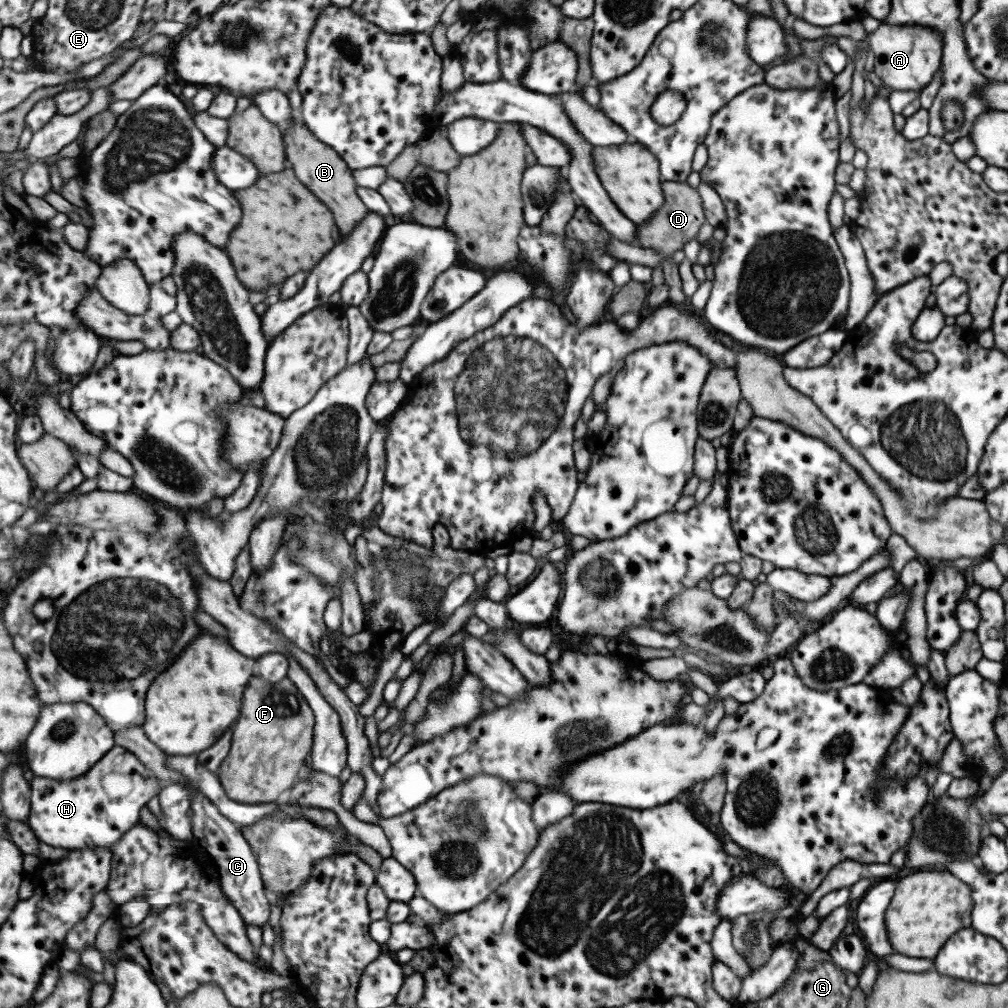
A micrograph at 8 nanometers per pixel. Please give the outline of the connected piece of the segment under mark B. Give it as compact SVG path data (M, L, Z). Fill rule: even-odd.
M296 113L286 126L284 141L288 159L296 175L327 206L331 207L340 226L340 233L346 237L357 225L360 225L361 221L364 221L368 212L371 211L358 194L358 184L352 168L332 146L321 142L321 139L313 134L299 113Z

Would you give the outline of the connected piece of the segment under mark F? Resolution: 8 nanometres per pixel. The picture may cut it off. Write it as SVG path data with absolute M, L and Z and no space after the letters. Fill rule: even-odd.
M255 674L249 681L243 698L243 714L235 726L235 738L227 762L223 762L219 772L220 782L228 798L241 804L261 805L275 802L285 790L295 788L299 778L309 770L310 756L314 747L316 714L305 695L289 678L273 684L261 675Z

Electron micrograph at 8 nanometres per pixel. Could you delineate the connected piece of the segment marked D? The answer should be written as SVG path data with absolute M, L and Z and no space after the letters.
M662 181L661 188L664 198L661 206L645 222L636 225L635 236L636 244L639 247L652 248L658 252L659 256L666 257L675 250L681 249L688 240L695 239L699 226L705 220L705 214L696 189L689 186L685 181Z

